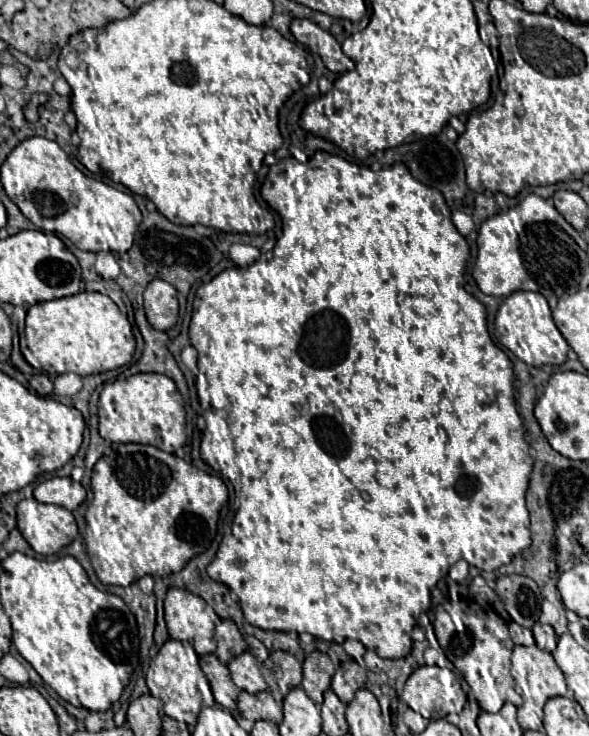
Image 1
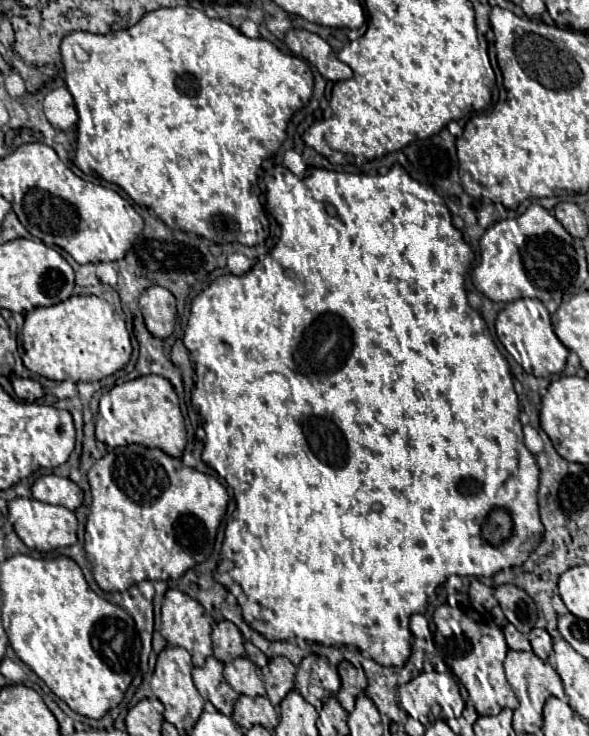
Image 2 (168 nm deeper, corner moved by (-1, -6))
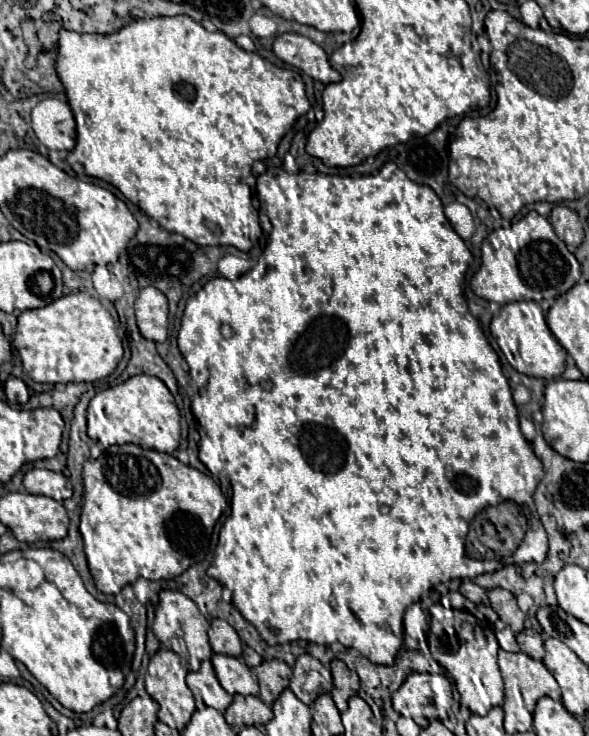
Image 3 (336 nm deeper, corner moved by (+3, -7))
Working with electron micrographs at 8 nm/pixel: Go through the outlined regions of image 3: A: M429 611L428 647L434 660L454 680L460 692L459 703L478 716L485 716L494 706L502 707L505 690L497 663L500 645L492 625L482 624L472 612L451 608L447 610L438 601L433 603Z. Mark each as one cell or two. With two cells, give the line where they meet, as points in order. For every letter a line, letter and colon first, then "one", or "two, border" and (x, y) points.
A: one

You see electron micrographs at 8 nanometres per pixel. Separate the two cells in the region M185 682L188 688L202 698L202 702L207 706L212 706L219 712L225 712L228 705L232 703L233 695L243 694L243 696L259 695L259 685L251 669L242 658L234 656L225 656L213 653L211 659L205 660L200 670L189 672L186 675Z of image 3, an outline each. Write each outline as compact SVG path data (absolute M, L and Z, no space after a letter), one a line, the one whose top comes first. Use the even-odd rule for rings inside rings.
M213 653L211 663L218 682L228 694L259 695L259 685L242 658Z
M211 659L205 660L200 670L189 672L185 682L188 688L202 698L202 702L207 706L212 706L219 712L225 712L228 705L232 703L233 695L228 694L218 682Z

